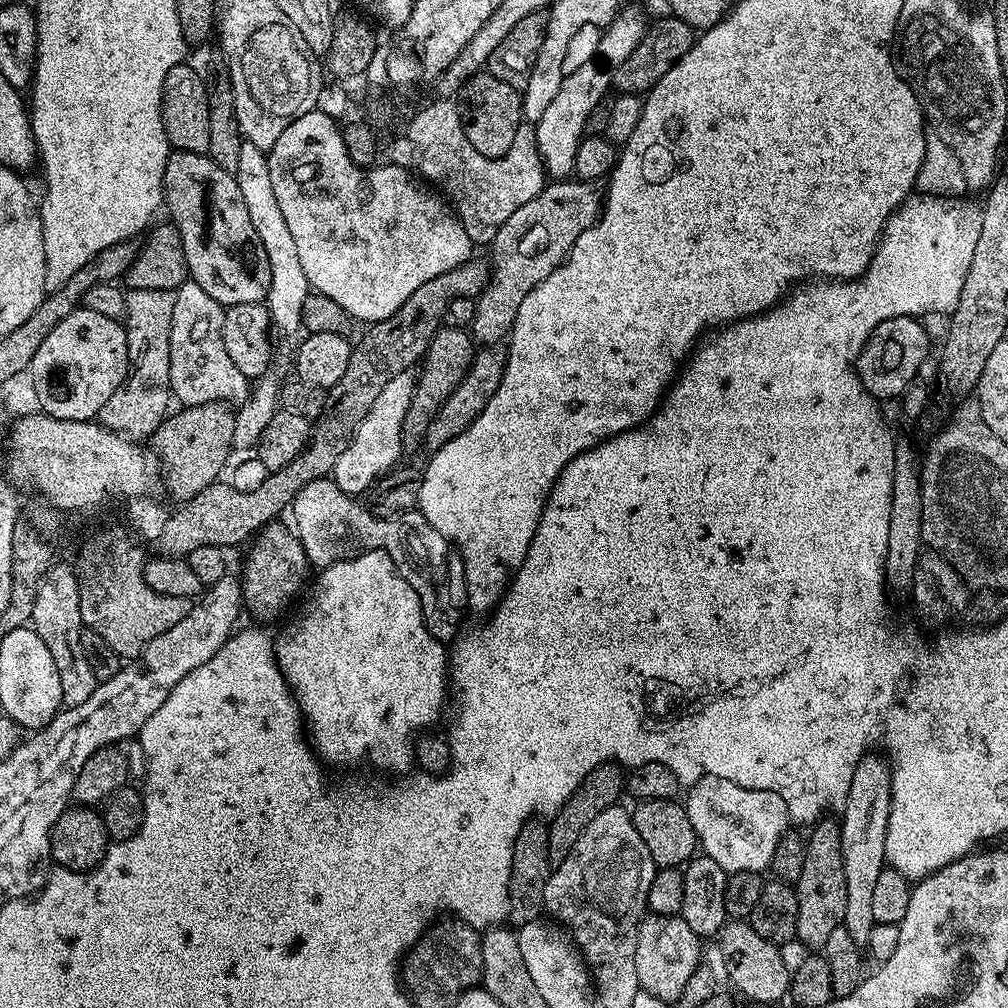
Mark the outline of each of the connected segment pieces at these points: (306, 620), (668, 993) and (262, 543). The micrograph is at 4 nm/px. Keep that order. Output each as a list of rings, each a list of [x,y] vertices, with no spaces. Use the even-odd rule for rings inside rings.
[[[379,550],[364,552],[352,560],[331,564],[329,568],[323,569],[317,576],[320,577],[317,578],[316,585],[312,588],[312,597],[309,598],[304,613],[293,624],[286,625],[284,633],[278,638],[275,637],[274,640],[276,661],[281,674],[288,681],[288,687],[297,706],[300,708],[300,715],[306,725],[311,747],[325,765],[356,764],[359,760],[368,762],[376,756],[384,756],[383,771],[385,773],[407,773],[411,769],[408,767],[413,767],[414,764],[414,740],[411,740],[411,736],[415,732],[422,731],[423,728],[430,727],[439,718],[440,711],[444,708],[444,696],[446,700],[450,692],[450,660],[446,655],[445,645],[441,644],[439,640],[435,640],[431,630],[424,624],[424,613],[420,610],[418,594],[413,592],[410,585],[401,578],[388,552]]]
[[[645,915],[635,933],[634,970],[638,970],[638,982],[652,1000],[676,1001],[686,987],[686,982],[702,964],[700,958],[701,937],[686,926],[678,916]]]
[[[273,522],[260,529],[258,539],[251,545],[253,548],[248,556],[248,565],[242,571],[243,607],[247,615],[249,612],[256,620],[278,619],[280,611],[295,598],[296,591],[303,586],[304,575],[310,572],[304,547],[289,529],[288,532],[280,522]]]

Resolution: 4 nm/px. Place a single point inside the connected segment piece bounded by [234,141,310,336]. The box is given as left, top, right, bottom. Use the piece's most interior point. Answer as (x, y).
(289, 288)

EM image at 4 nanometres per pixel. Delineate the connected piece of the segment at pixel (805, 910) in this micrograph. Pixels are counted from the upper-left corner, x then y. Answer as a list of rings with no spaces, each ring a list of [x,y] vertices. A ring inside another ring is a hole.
[[[821,819],[811,829],[813,832],[807,833],[802,874],[794,885],[798,898],[798,926],[795,939],[809,944],[812,947],[809,949],[812,950],[823,949],[826,938],[835,927],[843,925],[846,914],[846,874],[842,866],[840,826],[835,819],[827,819]]]

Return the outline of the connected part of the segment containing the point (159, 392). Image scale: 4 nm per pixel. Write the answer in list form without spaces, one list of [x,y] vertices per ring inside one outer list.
[[[131,289],[126,295],[126,314],[123,325],[128,334],[128,377],[124,379],[118,390],[110,394],[106,406],[102,406],[98,422],[111,432],[119,432],[137,442],[143,436],[156,436],[160,431],[161,422],[169,415],[168,403],[173,403],[172,387],[170,386],[170,326],[174,318],[175,292],[170,290],[138,290]]]

